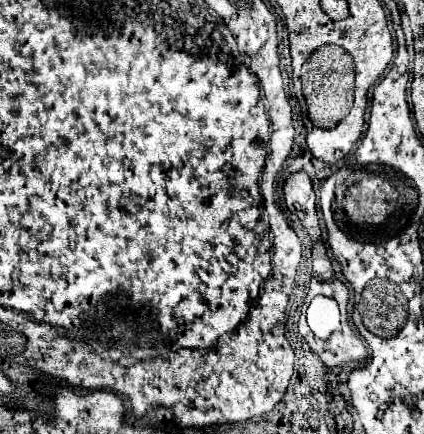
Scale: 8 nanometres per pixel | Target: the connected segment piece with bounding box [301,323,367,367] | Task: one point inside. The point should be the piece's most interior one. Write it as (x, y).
(346, 346)

